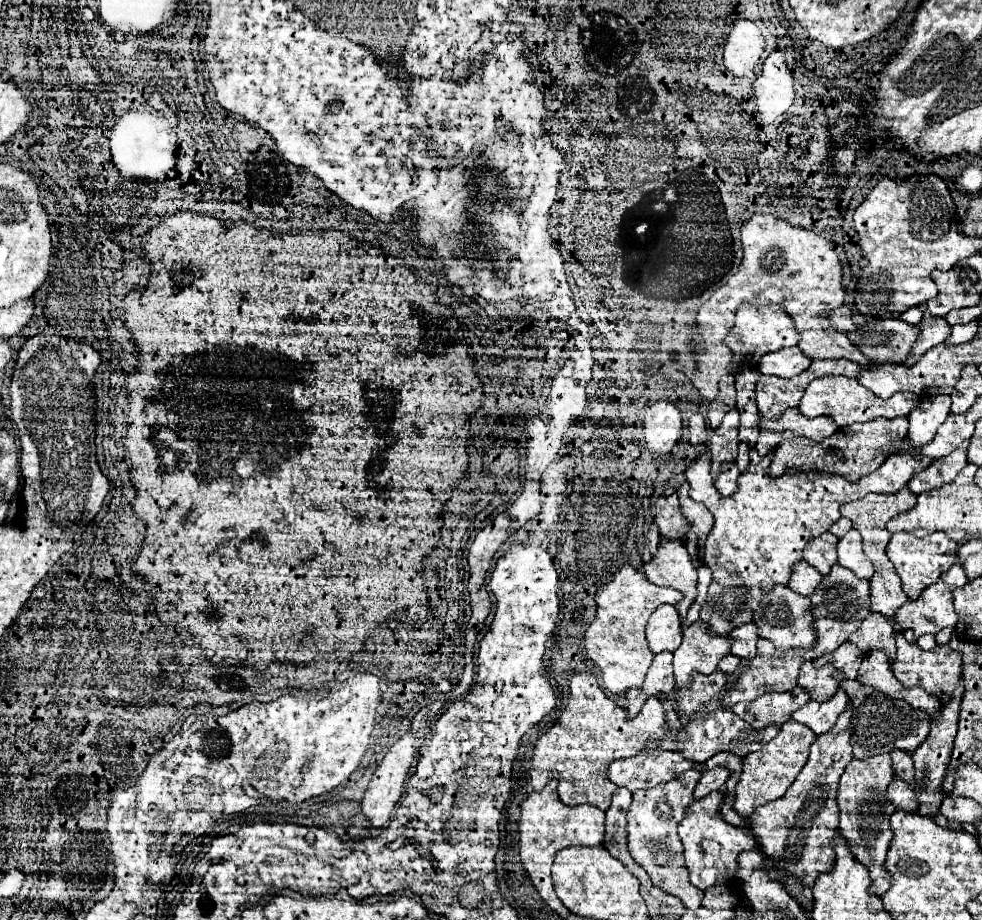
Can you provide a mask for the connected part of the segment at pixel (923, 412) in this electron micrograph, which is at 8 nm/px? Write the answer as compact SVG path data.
M928 396L922 404L908 416L910 428L908 438L912 444L928 444L938 426L944 424L946 416L950 414L950 396Z

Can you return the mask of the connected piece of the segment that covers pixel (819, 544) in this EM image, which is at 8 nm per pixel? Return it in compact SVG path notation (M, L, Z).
M824 532L822 536L816 536L804 550L806 562L810 566L814 566L820 574L828 574L832 564L838 562L836 544L838 544L838 538L830 532Z

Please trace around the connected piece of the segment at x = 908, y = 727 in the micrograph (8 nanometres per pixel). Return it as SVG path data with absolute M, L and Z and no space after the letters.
M844 680L840 688L846 690L850 700L854 702L854 714L852 714L852 726L850 726L850 732L852 732L850 744L854 748L854 756L866 758L874 754L886 754L894 748L912 752L926 740L932 726L932 716L926 716L926 712L914 710L910 708L910 704L902 700L888 698L886 694L858 680Z

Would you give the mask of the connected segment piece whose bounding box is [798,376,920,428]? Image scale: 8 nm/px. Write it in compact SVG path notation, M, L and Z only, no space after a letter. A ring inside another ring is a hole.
M822 376L818 380L812 380L812 384L806 388L802 402L800 402L800 412L808 418L816 418L822 414L828 414L836 420L840 428L850 426L854 422L870 422L878 416L884 418L896 418L896 416L908 416L916 406L920 404L920 398L912 392L896 392L892 398L882 400L874 396L866 386L862 386L856 378L848 376Z

